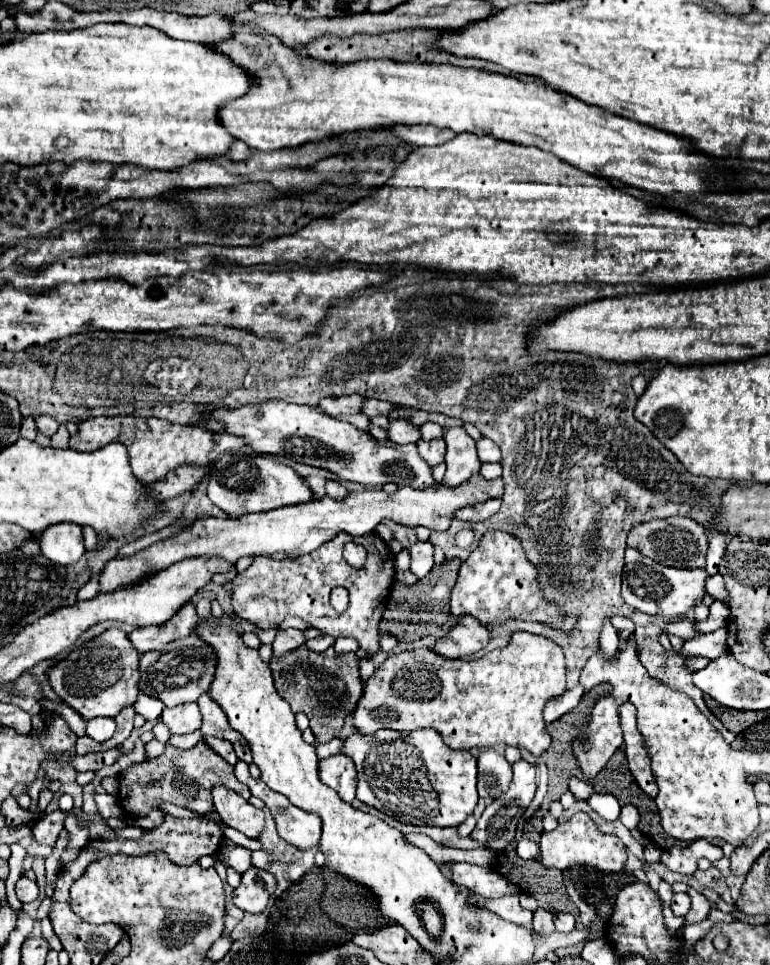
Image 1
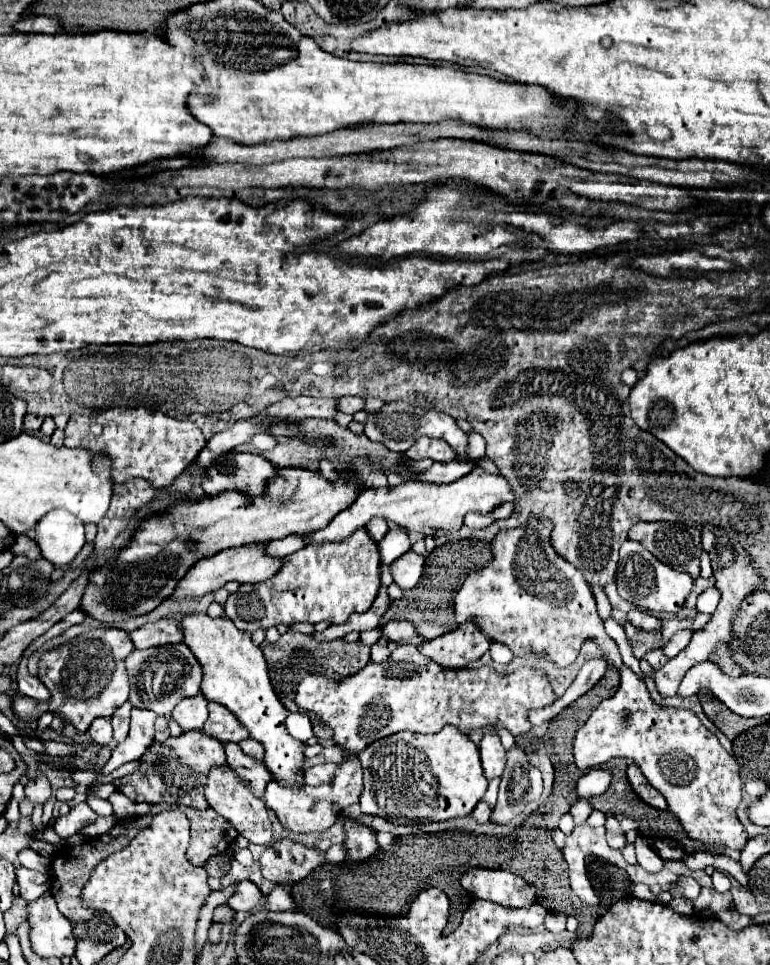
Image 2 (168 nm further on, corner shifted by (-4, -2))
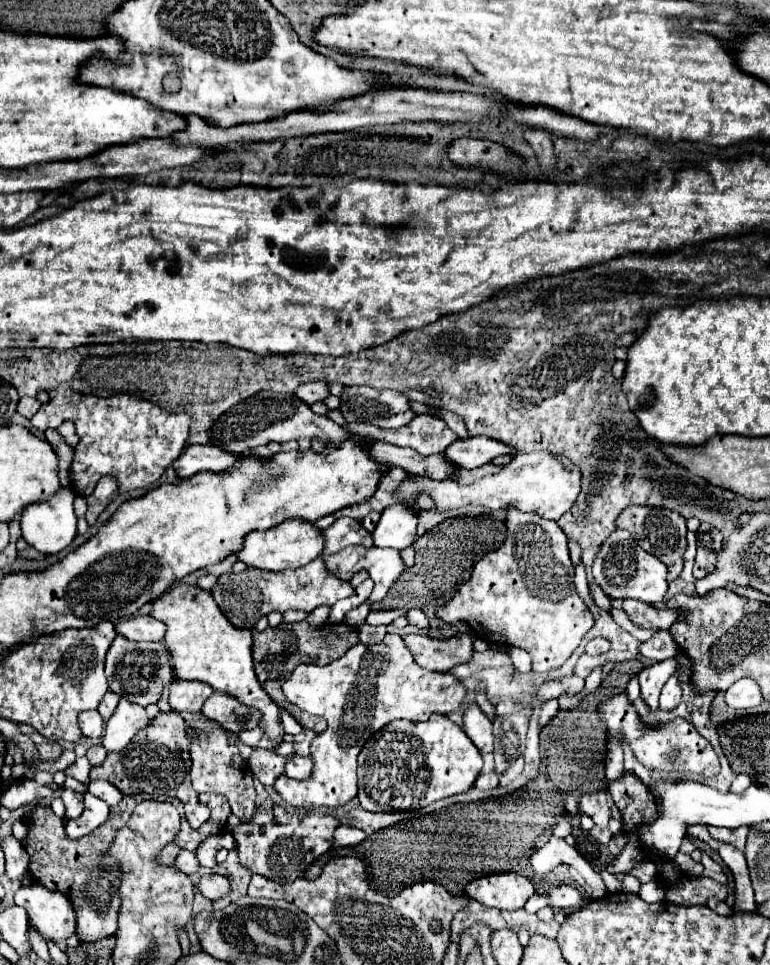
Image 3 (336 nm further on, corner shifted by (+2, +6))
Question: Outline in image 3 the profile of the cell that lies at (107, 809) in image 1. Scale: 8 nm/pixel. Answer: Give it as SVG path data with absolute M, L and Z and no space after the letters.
M121 697L115 713L107 721L105 735L103 735L103 747L107 751L123 751L125 745L133 739L133 735L147 725L147 713L141 705L135 705Z

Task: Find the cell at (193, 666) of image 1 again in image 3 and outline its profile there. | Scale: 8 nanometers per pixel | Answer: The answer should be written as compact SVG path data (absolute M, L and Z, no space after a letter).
M117 635L111 643L105 657L105 675L109 681L109 689L129 701L147 707L161 699L163 687L173 679L171 655L165 651L165 645L159 643L135 643Z

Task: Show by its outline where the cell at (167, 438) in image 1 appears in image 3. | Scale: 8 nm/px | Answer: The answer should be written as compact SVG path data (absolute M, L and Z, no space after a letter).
M61 383L49 391L49 403L33 415L31 425L39 431L57 429L63 421L75 423L79 445L71 463L71 487L75 495L89 497L97 481L105 475L115 477L119 493L155 483L163 471L179 457L189 437L189 415L167 413L151 401L137 395L95 397L73 391Z

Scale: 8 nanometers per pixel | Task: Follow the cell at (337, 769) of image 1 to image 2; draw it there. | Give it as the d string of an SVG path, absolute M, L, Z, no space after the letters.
M321 763L321 765L309 767L309 769L305 771L305 783L307 783L307 785L313 785L313 787L325 785L325 783L329 783L329 781L333 779L337 767L339 767L337 763Z

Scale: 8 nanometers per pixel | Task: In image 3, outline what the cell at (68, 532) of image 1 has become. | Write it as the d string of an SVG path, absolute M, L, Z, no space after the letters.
M61 487L53 497L41 501L41 503L33 503L27 505L21 513L21 531L23 531L23 539L35 547L37 551L45 553L45 555L53 555L63 551L73 537L77 535L77 517L73 513L73 499L75 493L67 487Z

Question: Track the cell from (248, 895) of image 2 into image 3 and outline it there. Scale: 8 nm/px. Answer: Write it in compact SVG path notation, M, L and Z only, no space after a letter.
M203 875L197 883L197 889L201 891L203 897L213 901L225 895L227 891L231 891L231 883L227 877L221 877L221 875Z

